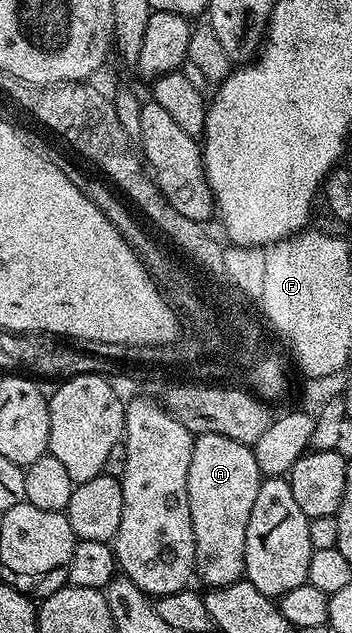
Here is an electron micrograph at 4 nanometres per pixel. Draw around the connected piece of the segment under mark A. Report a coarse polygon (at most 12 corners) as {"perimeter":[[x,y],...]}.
{"perimeter":[[194,438],[187,497],[206,588],[244,576],[252,447]]}

